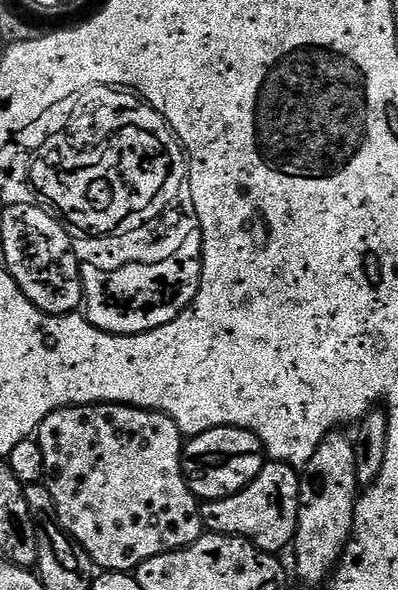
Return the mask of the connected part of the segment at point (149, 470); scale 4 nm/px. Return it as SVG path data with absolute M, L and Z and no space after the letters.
M98 403L96 405L90 405L88 407L64 407L63 409L59 409L55 413L51 413L48 415L40 425L37 426L35 432L35 438L37 440L37 444L41 446L43 449L43 461L45 462L45 477L44 484L49 488L49 492L51 493L51 497L55 501L55 505L57 506L57 518L62 527L65 529L65 534L69 536L70 539L73 540L74 543L77 544L78 547L82 547L83 550L89 554L89 556L93 559L94 564L102 572L107 571L127 571L130 573L136 572L137 566L141 564L143 561L147 561L151 557L159 557L163 553L167 553L168 551L177 551L181 547L190 547L191 544L194 543L195 540L203 534L203 524L201 522L201 508L199 506L199 500L196 495L191 493L191 489L187 485L187 481L185 480L185 474L183 473L183 469L181 468L181 453L183 450L183 436L181 430L175 425L175 421L169 415L164 415L162 411L148 411L147 409L143 409L142 407L134 407L127 403Z

